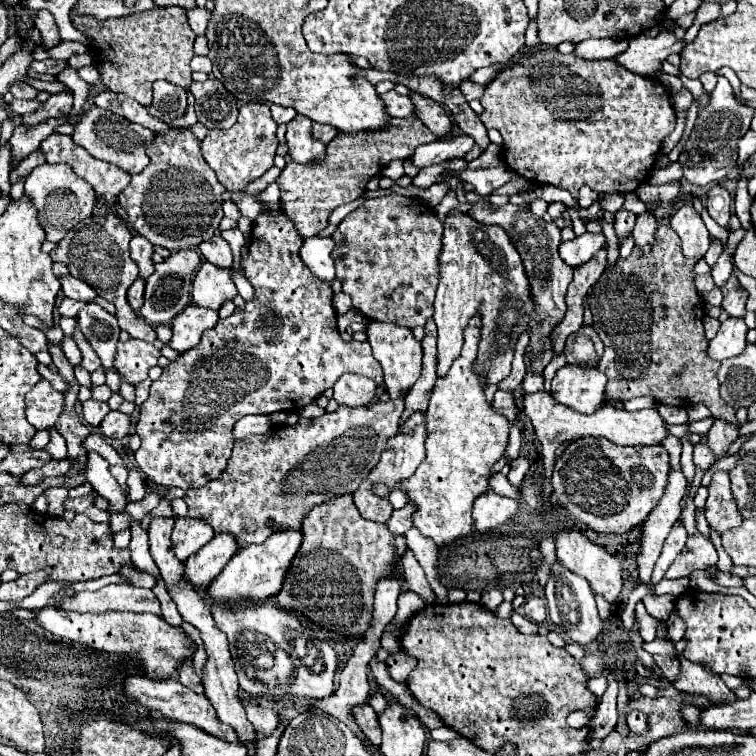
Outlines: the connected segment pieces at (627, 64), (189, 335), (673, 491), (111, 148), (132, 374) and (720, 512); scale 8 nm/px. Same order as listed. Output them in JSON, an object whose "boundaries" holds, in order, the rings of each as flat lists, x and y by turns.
{"boundaries":[[[660,32,654,38,634,36,630,38,628,48,614,56,614,60,624,66,626,70,640,74,640,76,656,76,660,64,668,58,668,54,680,52,684,42,678,42,672,32]],[[190,304,172,320,172,340,168,342,176,352,186,352,194,348,202,334,210,328,214,328,218,322,218,312,212,308,202,308,196,304]],[[670,472,666,492,656,504,656,508,648,514,648,520,644,522,644,532,640,540,640,554,636,558,638,570,640,570,640,580,650,582,652,568,660,556,662,544,666,536,670,534,674,522,680,516,680,500,686,492,686,478,682,472]],[[90,106,76,122,76,130,74,130,72,138,76,140,78,146,86,148,94,158,110,162,128,174,136,174,136,172,142,172,142,168,146,168,150,162,150,158,146,154,146,146,150,146,154,142,156,132,152,132,140,124,134,124,118,114,102,110,98,106]],[[130,338,128,342,118,344,118,352,114,358,114,368,120,376,126,378,128,384,136,386,138,382,148,378,148,370,156,366,160,350,144,340]],[[714,472,712,482,708,486,706,500,706,520,712,530,724,534,726,530,736,528,744,518,736,506,736,498,730,490,730,478,726,472]]]}

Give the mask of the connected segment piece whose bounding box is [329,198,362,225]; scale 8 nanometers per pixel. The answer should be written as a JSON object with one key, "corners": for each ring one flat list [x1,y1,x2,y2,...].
{"corners":[[362,198,356,202,350,202,334,209,329,215,329,223,338,225,350,212,356,209,356,206,362,204]]}

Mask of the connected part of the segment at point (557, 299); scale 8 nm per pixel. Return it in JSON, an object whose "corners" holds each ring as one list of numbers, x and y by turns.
{"corners":[[478,200,474,204,470,204,468,216,472,216,474,220,480,220,486,226,500,226,506,230,506,234,510,236,512,244,516,246,516,250,522,256,522,262,526,266,528,278,530,278,530,286,532,286,532,296,536,302,536,310,532,314,530,320,530,344,528,344,528,352,532,354,532,370,534,372,542,372,546,368,546,364,552,360,552,350,550,350,550,332,552,328,564,318,566,312,566,288,572,282,572,268,568,264,564,264,564,260,558,256,558,246,560,246,560,228,556,224,548,224,542,218,534,216,530,212,530,208,526,206,514,206,514,204,506,204,506,206,496,206,490,200]]}

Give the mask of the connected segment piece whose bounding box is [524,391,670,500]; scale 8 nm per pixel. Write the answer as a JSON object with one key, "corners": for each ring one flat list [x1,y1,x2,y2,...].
{"corners":[[536,392,536,394,526,394,524,396,524,412,532,420,532,426,536,430,538,440,542,442,542,460,544,460,544,470,546,470,546,482,544,482,544,498,548,500,552,496,552,486,550,486,550,476,552,476,552,462,554,462,554,452,564,440,576,440,584,436,598,436,598,438,608,438,614,444,620,446,650,446,650,444,660,444,668,432,668,424,660,418,656,410,638,410,638,412,626,412,620,406,604,404,598,408,594,414,584,416,572,408,550,400,548,392]]}

